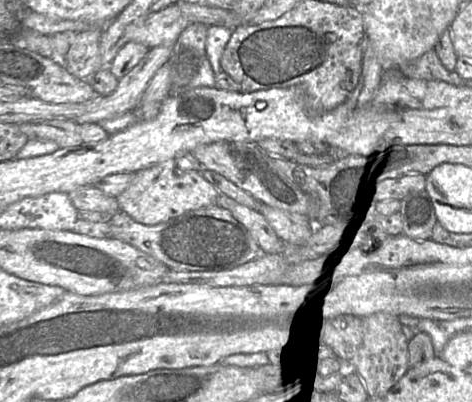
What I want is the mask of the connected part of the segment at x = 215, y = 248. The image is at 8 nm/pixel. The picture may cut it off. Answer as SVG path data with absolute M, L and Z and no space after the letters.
M218 203L155 225L141 224L120 210L111 216L109 224L113 238L136 247L172 270L227 270L245 264L261 253L249 230Z

